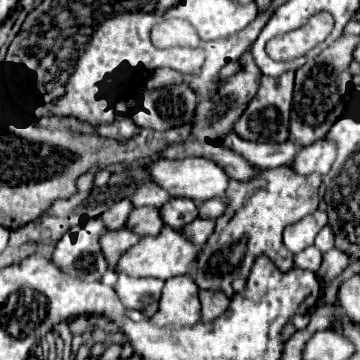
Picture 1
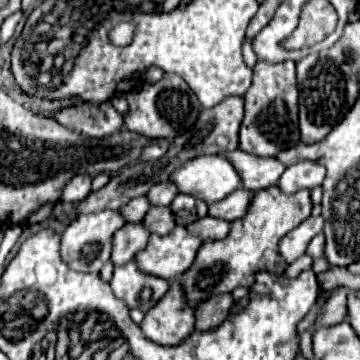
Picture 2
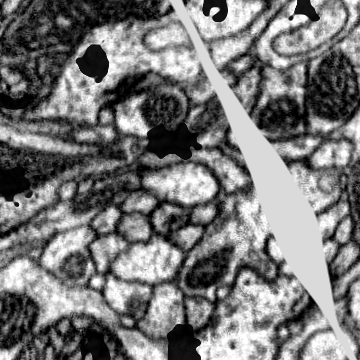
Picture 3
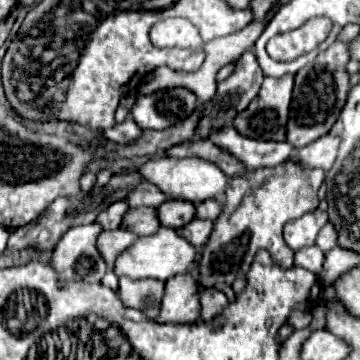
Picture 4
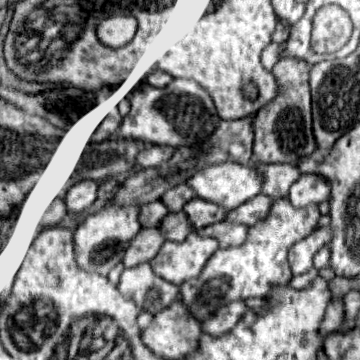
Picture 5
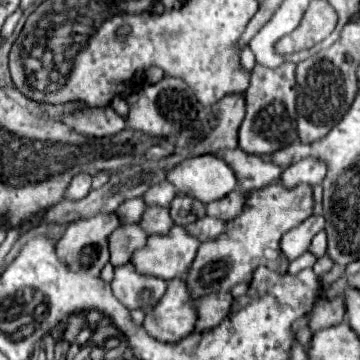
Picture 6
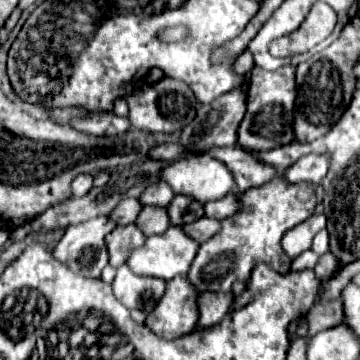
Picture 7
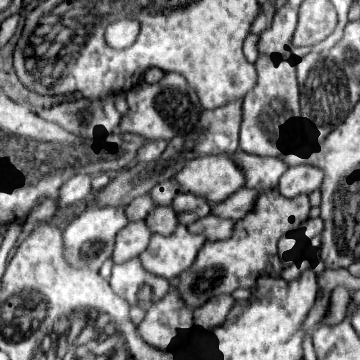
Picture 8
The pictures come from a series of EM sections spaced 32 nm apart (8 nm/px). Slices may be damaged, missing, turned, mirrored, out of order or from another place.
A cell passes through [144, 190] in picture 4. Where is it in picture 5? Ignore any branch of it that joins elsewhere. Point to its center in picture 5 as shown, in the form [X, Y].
[175, 199]

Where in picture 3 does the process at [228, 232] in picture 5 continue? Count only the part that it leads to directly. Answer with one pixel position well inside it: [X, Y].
[188, 237]

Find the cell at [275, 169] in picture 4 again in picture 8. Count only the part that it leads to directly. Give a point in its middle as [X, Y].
[221, 268]

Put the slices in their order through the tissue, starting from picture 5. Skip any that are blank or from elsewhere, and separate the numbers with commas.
5, 8, 2, 6, 7, 3, 1, 4

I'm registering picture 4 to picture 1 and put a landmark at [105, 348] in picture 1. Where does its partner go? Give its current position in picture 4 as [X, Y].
[105, 348]

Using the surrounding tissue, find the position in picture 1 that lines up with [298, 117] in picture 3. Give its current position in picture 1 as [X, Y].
[284, 124]

